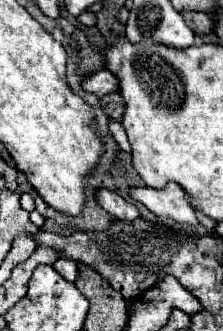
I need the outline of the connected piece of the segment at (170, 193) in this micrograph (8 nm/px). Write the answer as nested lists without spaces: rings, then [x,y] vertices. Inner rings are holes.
[[[174,182],[162,190],[154,190],[148,186],[130,188],[130,196],[134,200],[142,202],[156,216],[172,218],[174,222],[182,224],[190,232],[194,232],[200,226],[200,222],[196,218],[196,210],[188,200],[188,194]]]

